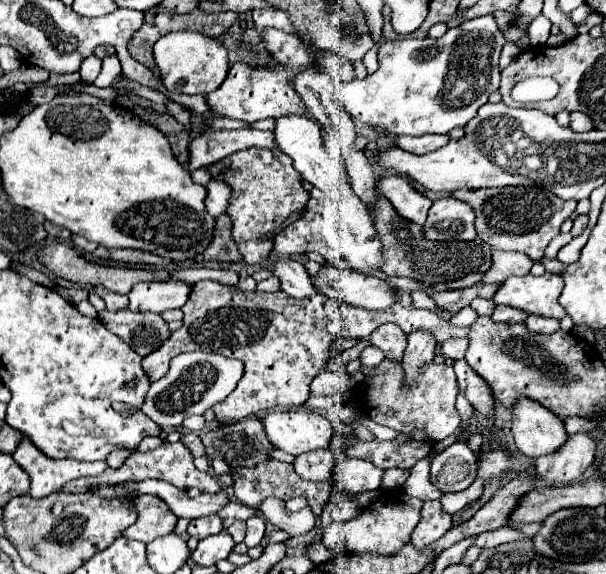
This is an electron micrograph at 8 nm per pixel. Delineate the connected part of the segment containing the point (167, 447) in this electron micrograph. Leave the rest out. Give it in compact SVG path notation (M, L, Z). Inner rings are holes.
M175 442L175 444L161 444L159 448L151 450L151 452L133 452L123 464L121 468L113 470L109 468L109 472L101 474L101 476L87 476L87 478L77 478L77 482L69 482L69 486L65 486L65 492L87 492L87 488L91 484L117 484L117 482L127 482L127 480L145 480L145 478L159 478L159 480L165 480L165 482L171 482L173 486L181 488L181 490L189 490L189 488L199 488L201 492L217 492L221 486L219 486L219 480L209 476L207 472L199 472L193 464L193 454L191 450L183 444L183 442Z

